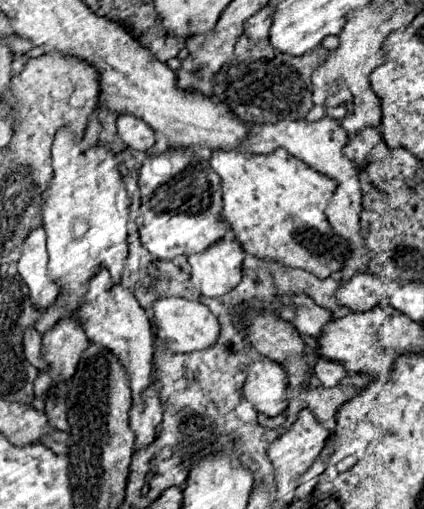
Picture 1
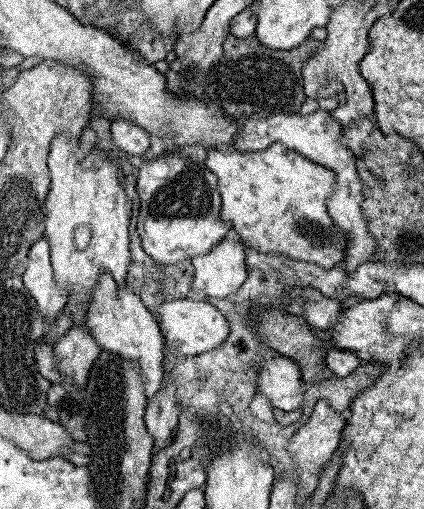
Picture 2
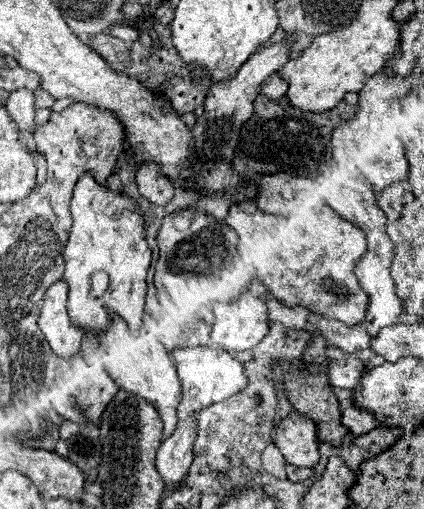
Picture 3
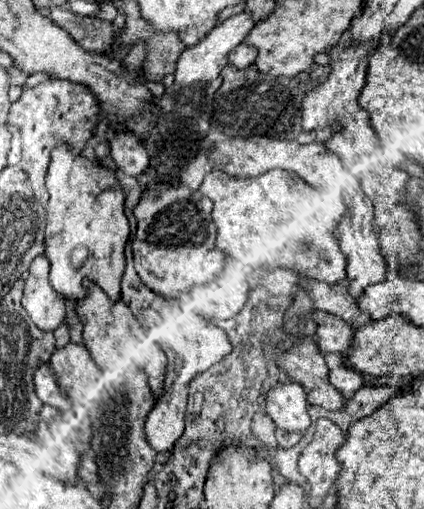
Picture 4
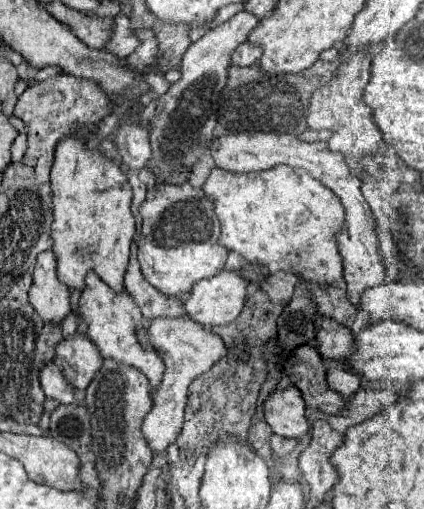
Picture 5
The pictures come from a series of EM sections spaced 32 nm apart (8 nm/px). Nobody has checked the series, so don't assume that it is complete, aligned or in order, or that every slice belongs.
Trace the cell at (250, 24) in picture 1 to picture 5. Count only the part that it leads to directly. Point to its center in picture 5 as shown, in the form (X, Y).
(248, 54)

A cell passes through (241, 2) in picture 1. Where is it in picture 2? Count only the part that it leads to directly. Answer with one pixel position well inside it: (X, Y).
(196, 53)

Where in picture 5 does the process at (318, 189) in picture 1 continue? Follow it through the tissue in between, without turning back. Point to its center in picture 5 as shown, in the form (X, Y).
(283, 219)

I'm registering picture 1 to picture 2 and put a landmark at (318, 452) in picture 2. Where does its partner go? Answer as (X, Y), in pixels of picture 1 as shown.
(299, 460)

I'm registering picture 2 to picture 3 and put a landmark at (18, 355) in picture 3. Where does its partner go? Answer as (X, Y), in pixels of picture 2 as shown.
(7, 313)

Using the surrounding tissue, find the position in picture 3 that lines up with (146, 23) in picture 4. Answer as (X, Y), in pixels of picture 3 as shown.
(180, 51)

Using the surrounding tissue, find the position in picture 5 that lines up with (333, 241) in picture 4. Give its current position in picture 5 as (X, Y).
(329, 245)

